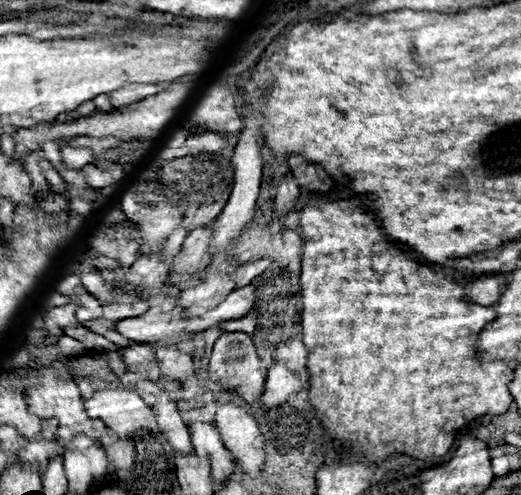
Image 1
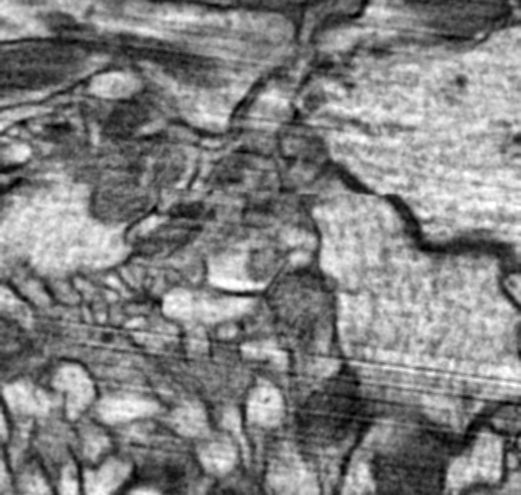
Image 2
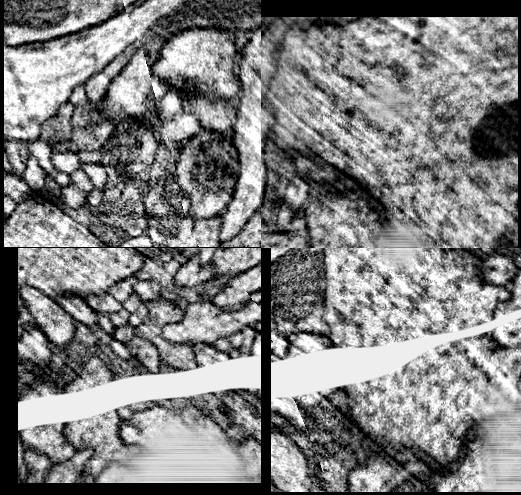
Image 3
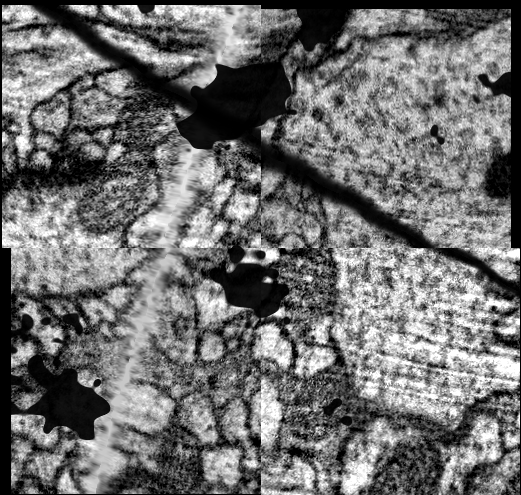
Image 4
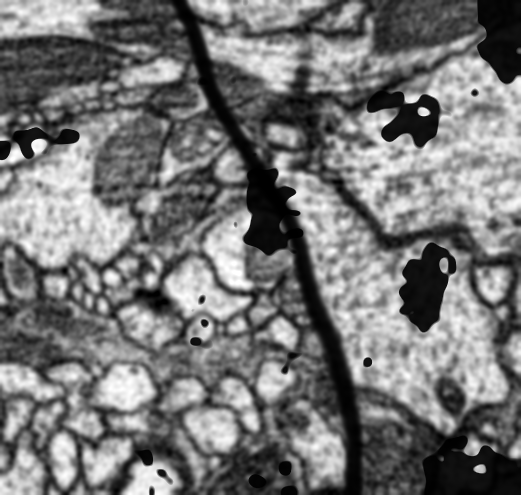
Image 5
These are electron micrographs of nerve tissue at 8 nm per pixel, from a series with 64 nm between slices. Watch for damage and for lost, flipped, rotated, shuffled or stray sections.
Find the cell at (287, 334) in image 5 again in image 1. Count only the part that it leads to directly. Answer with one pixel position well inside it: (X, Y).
(243, 376)

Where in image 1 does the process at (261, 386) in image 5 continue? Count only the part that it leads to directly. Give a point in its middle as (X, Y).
(242, 436)

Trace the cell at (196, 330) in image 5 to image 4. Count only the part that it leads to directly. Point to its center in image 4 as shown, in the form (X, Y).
(212, 349)

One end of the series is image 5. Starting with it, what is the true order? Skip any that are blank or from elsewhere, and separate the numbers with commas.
5, 2, 4, 3, 1

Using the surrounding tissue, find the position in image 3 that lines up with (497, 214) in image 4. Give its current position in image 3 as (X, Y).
(489, 171)

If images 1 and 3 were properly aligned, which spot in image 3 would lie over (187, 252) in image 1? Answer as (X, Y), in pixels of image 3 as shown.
(217, 264)

